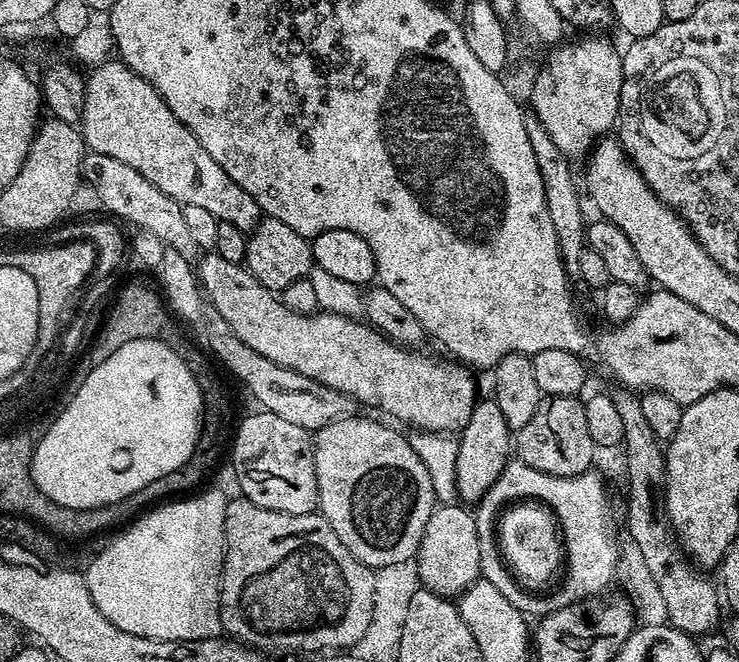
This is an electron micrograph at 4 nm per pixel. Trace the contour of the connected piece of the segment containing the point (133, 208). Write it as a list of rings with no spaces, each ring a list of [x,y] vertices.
[[[97,152],[85,155],[84,166],[87,183],[96,189],[103,211],[113,212],[108,213],[113,217],[121,216],[116,217],[121,221],[129,220],[133,229],[155,234],[158,242],[162,242],[165,248],[178,250],[182,258],[195,261],[201,255],[202,250],[186,227],[186,218],[182,215],[179,202],[170,198],[170,194],[162,194],[162,190],[158,190],[154,182],[142,178],[142,174],[134,170],[134,166],[126,166],[126,162],[118,162],[118,158],[110,158]]]

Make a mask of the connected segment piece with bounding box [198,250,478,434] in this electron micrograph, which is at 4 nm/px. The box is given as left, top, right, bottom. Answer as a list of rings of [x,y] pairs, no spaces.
[[[214,250],[199,257],[198,280],[207,303],[213,304],[222,317],[226,318],[234,334],[246,346],[258,350],[262,358],[270,358],[270,362],[298,370],[298,374],[306,374],[306,378],[314,378],[314,382],[322,382],[343,392],[355,403],[357,400],[368,408],[377,408],[378,411],[409,424],[409,429],[412,430],[456,434],[464,429],[466,422],[470,422],[470,414],[478,403],[476,384],[472,381],[474,372],[455,359],[435,360],[423,350],[401,347],[360,318],[323,310],[311,314],[290,310],[277,293],[264,288],[243,264],[226,262],[226,258],[222,258]]]

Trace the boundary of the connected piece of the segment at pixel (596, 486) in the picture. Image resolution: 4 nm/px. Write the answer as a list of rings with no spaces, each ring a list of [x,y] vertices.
[[[518,458],[509,459],[500,476],[503,480],[522,482],[522,484],[516,484],[518,486],[516,490],[520,492],[550,494],[548,506],[554,515],[562,518],[563,524],[567,527],[566,546],[570,550],[570,556],[564,588],[561,594],[555,595],[552,600],[531,600],[526,604],[527,615],[539,618],[558,608],[599,597],[607,589],[604,587],[611,580],[613,582],[617,579],[616,564],[619,562],[622,547],[621,541],[616,541],[616,536],[608,525],[608,504],[604,501],[603,478],[596,473],[596,470],[589,470],[577,476],[546,474],[542,470],[534,470],[534,466],[526,466]]]

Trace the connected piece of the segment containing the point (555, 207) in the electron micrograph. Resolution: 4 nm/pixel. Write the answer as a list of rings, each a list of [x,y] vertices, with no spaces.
[[[535,116],[525,117],[524,125],[526,126],[526,134],[530,141],[531,149],[534,151],[534,158],[538,165],[538,172],[542,177],[543,194],[546,195],[546,204],[550,213],[550,222],[553,223],[554,232],[558,237],[559,254],[563,260],[563,266],[571,281],[579,281],[581,276],[581,252],[586,247],[586,219],[584,220],[582,204],[580,202],[578,190],[574,184],[572,170],[568,166],[568,164],[570,164],[569,159],[558,150],[557,146],[554,145],[554,140],[550,138],[550,134],[546,133],[546,128],[542,126],[539,119]]]

